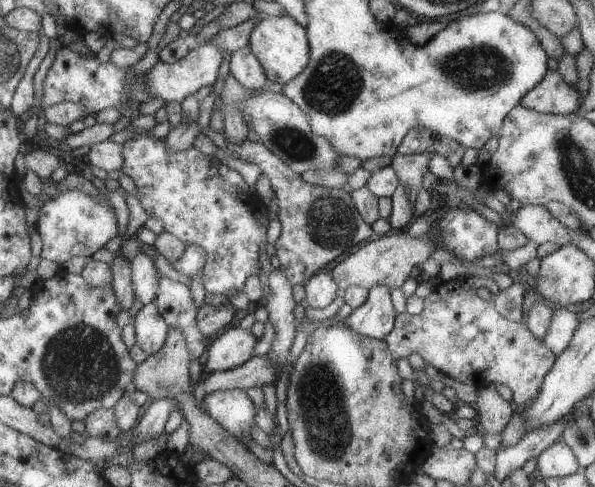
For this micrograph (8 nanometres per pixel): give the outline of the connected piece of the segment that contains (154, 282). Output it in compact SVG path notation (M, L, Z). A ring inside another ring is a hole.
M137 252L130 267L134 297L142 306L146 305L158 295L158 273L153 258Z

